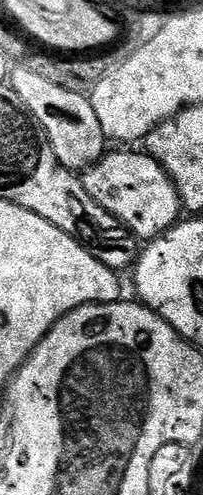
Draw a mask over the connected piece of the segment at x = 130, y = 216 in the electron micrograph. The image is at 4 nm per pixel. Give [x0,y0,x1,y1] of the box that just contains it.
[81,153,184,243]

